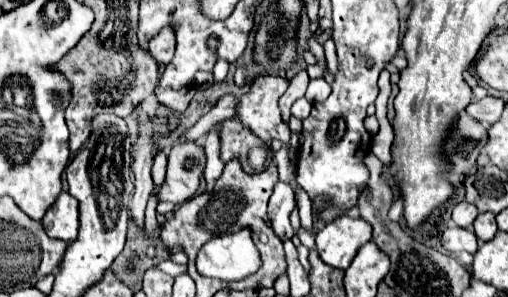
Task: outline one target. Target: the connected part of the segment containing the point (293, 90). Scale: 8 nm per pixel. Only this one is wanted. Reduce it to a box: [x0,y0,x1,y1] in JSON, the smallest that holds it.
[278,70,308,122]

